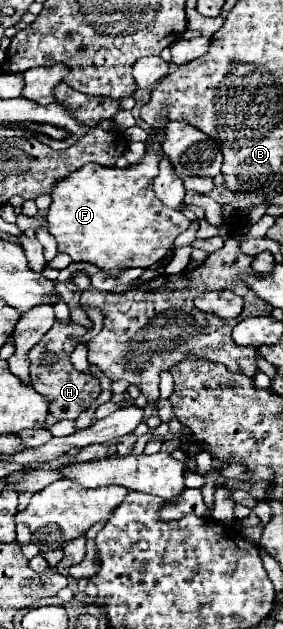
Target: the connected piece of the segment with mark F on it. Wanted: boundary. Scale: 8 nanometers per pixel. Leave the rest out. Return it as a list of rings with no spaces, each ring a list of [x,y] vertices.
[[[154,151],[146,153],[140,165],[128,169],[102,167],[96,163],[86,163],[66,179],[62,179],[52,191],[52,205],[48,209],[48,231],[54,235],[60,253],[68,253],[74,263],[92,263],[108,275],[116,275],[122,269],[150,267],[164,259],[168,249],[174,247],[174,239],[188,229],[190,221],[182,211],[164,207],[152,189],[152,181],[158,171],[158,155]]]

